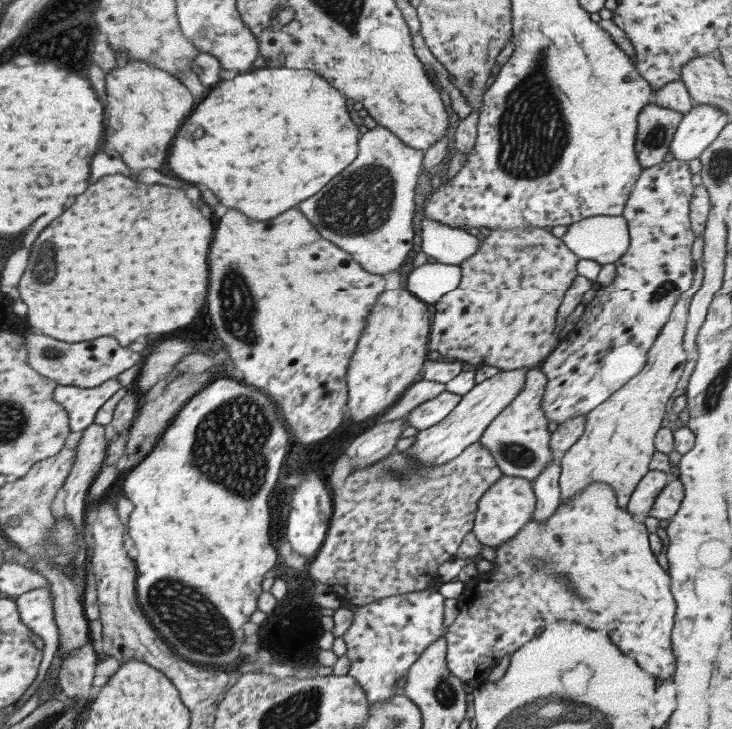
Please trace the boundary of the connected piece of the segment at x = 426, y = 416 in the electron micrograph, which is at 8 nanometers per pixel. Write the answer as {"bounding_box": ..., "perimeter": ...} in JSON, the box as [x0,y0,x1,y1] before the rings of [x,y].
{"bounding_box":[405,391,461,431],"perimeter":[[[444,391],[418,406],[411,407],[408,416],[405,417],[407,427],[418,431],[431,429],[451,414],[461,398],[459,394]]]}

